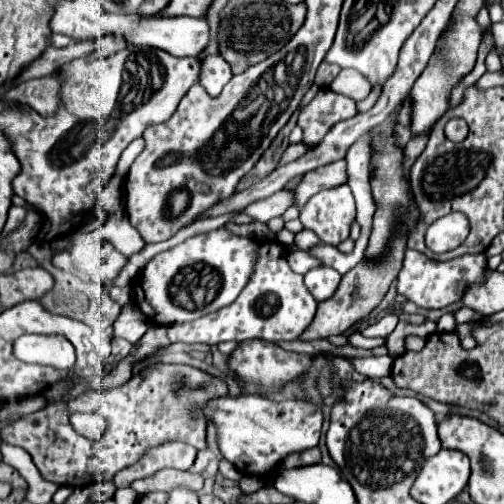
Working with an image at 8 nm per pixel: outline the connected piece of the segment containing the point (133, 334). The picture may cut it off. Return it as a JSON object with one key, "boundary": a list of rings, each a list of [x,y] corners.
{"boundary":[[[124,305],[120,317],[114,323],[114,335],[136,345],[148,327],[150,327],[150,319],[136,305]]]}

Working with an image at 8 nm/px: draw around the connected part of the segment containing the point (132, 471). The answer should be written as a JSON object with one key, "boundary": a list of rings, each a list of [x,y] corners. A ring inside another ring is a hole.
{"boundary":[[[166,443],[150,449],[136,465],[122,469],[120,473],[114,475],[116,487],[128,487],[132,481],[150,477],[160,469],[172,467],[172,469],[190,469],[196,459],[196,449],[186,445],[186,443]]]}

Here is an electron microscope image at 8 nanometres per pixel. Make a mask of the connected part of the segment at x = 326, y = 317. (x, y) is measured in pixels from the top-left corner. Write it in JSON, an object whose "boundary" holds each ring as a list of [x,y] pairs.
{"boundary":[[[400,235],[400,241],[392,243],[392,251],[386,257],[386,261],[378,263],[378,265],[368,265],[368,263],[360,263],[356,265],[352,271],[348,271],[334,297],[318,303],[318,311],[314,321],[310,323],[310,327],[306,329],[306,333],[302,335],[304,341],[312,341],[312,339],[326,339],[330,335],[344,335],[352,325],[356,325],[360,319],[366,319],[372,309],[382,301],[382,297],[386,295],[390,283],[396,279],[398,271],[400,271],[400,261],[404,257],[404,247],[406,247],[406,235]]]}

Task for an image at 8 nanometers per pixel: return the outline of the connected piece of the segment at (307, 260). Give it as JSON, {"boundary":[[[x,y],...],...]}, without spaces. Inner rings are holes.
{"boundary":[[[296,251],[296,253],[288,253],[288,265],[290,265],[290,269],[294,271],[294,273],[300,273],[300,275],[304,275],[308,269],[312,269],[314,265],[318,265],[320,261],[316,259],[316,257],[312,257],[312,255],[308,255],[306,251]]]}

